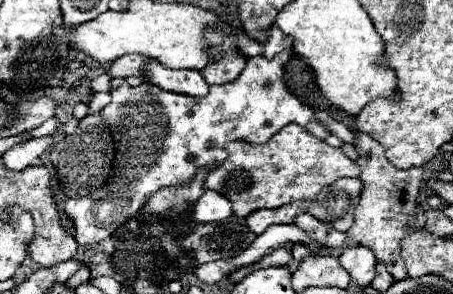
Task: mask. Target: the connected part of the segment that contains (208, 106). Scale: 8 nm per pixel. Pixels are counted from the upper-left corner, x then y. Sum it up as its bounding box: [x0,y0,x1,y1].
[64,48,328,248]

